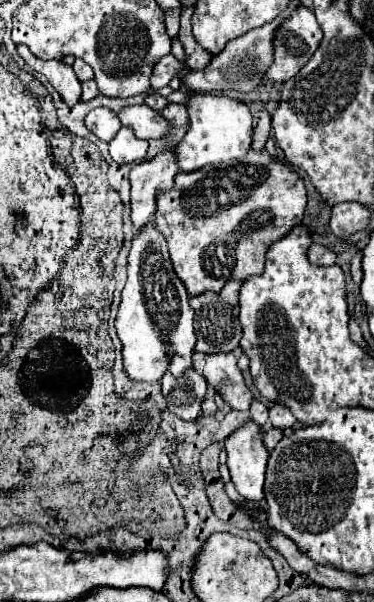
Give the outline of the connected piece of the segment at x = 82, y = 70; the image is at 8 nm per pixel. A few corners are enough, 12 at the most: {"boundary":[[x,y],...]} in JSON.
{"boundary":[[75,59],[73,69],[79,81],[93,79],[93,69],[83,61]]}

